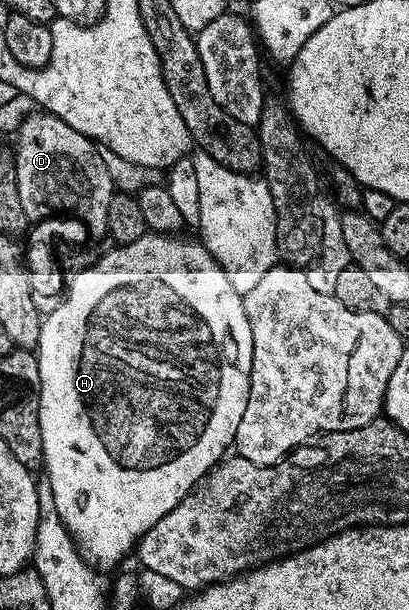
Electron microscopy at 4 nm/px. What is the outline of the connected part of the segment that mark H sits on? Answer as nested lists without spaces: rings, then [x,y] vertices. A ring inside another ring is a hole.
[[[145,231],[142,238],[138,238],[129,244],[121,244],[113,249],[112,252],[105,252],[96,265],[90,266],[81,273],[73,275],[70,282],[72,285],[68,288],[68,293],[63,293],[63,300],[58,310],[54,310],[49,316],[43,317],[41,326],[40,343],[36,345],[34,351],[36,353],[36,361],[38,362],[38,374],[40,375],[40,405],[38,406],[38,426],[42,426],[42,450],[44,451],[43,471],[46,473],[46,479],[53,491],[54,503],[57,506],[58,514],[61,516],[62,522],[65,524],[66,530],[69,531],[80,550],[81,555],[93,566],[101,570],[111,570],[128,551],[135,549],[139,545],[140,539],[146,534],[146,530],[150,530],[150,526],[154,526],[154,522],[158,522],[162,518],[166,518],[166,514],[170,514],[170,510],[174,510],[174,506],[178,506],[178,502],[182,502],[182,498],[186,498],[188,493],[196,487],[198,481],[209,472],[210,469],[216,467],[221,460],[225,459],[226,453],[233,447],[236,435],[238,434],[238,422],[242,422],[242,414],[245,413],[247,396],[250,394],[250,386],[252,385],[252,335],[250,334],[250,318],[246,318],[246,306],[241,292],[234,290],[233,283],[226,276],[226,270],[222,270],[222,266],[218,266],[218,262],[213,256],[204,249],[203,243],[199,239],[183,240],[180,234],[165,234],[162,232]]]

